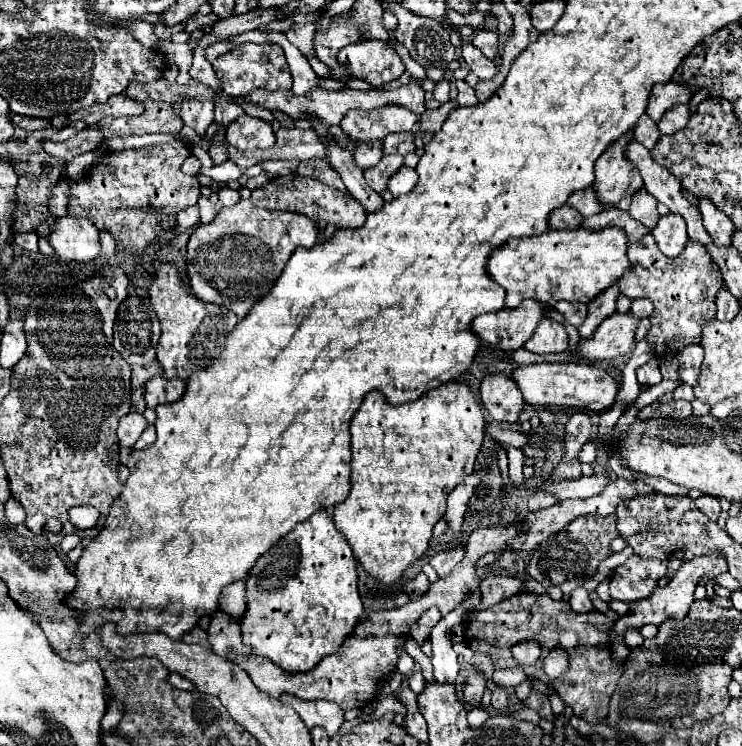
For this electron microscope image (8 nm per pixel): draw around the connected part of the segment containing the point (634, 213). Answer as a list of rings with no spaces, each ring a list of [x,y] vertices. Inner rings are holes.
[[[642,186],[638,192],[634,192],[632,196],[632,204],[630,204],[630,216],[638,222],[642,222],[644,226],[648,226],[650,230],[656,226],[658,222],[658,212],[656,212],[656,200],[654,196],[650,196],[650,192],[646,192],[646,188]]]

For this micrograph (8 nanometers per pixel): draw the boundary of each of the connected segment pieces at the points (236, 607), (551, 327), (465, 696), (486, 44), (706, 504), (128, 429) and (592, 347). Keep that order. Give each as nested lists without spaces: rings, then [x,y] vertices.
[[[242,580],[226,586],[226,588],[222,590],[220,600],[218,600],[220,610],[224,610],[226,614],[230,614],[232,618],[238,620],[238,618],[244,614],[244,610],[246,610],[244,594],[246,594],[246,588],[244,588],[244,582],[242,582]]]
[[[544,318],[538,324],[534,336],[524,344],[524,348],[534,354],[564,352],[568,348],[568,334],[562,324],[550,320],[550,318]]]
[[[470,674],[462,686],[462,702],[478,706],[482,692],[486,688],[486,680],[482,674]]]
[[[480,30],[480,32],[472,38],[472,44],[474,44],[476,48],[480,48],[486,58],[494,60],[494,56],[498,54],[498,32]]]
[[[704,494],[704,496],[696,498],[694,502],[696,502],[696,508],[698,508],[702,514],[706,514],[710,520],[718,520],[718,514],[720,514],[720,502],[718,502],[714,496]]]
[[[130,412],[126,416],[122,416],[122,420],[118,422],[118,440],[120,446],[134,446],[134,442],[142,436],[144,428],[148,426],[146,418],[138,412]]]
[[[614,312],[608,316],[590,340],[580,340],[580,354],[594,360],[616,360],[626,356],[634,344],[638,318],[632,312]]]

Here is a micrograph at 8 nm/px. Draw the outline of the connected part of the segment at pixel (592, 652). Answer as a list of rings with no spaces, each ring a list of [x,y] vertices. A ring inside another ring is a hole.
[[[514,594],[494,608],[474,614],[472,622],[466,622],[466,644],[476,652],[486,652],[492,658],[494,668],[514,668],[518,662],[512,658],[510,648],[524,640],[536,640],[542,648],[542,658],[552,648],[570,650],[570,674],[568,690],[564,690],[564,702],[574,710],[576,716],[584,718],[588,724],[604,722],[608,716],[608,702],[620,678],[614,678],[616,660],[612,660],[610,648],[610,628],[612,618],[602,612],[576,614],[566,600],[552,600],[546,594]],[[510,644],[510,646],[508,646]]]

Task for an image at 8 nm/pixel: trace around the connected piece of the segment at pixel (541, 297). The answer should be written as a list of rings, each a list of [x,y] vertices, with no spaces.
[[[618,226],[602,230],[548,230],[534,238],[512,238],[506,246],[494,250],[488,260],[488,272],[506,290],[506,308],[518,308],[526,298],[550,306],[558,300],[588,304],[628,270],[626,250],[626,232]]]

